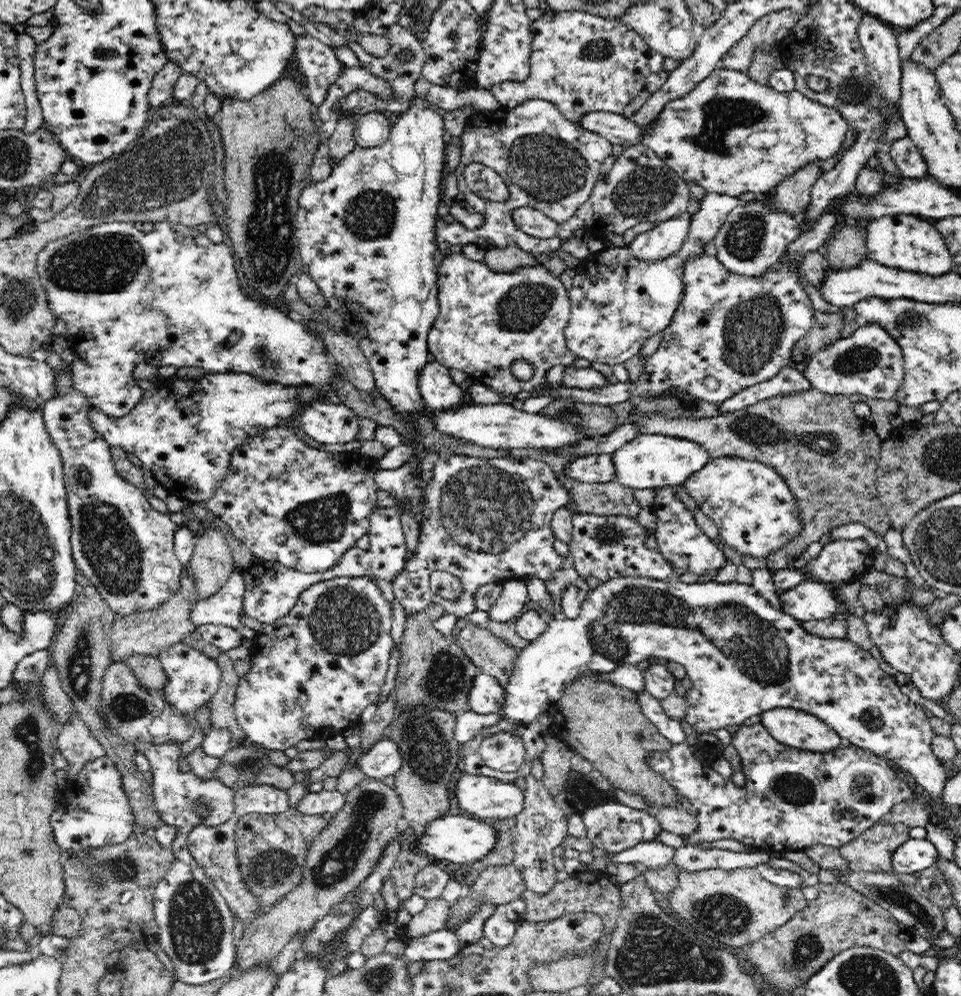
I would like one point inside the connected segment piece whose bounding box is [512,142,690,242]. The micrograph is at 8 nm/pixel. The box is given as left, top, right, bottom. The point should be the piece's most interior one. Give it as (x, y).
(641, 187)

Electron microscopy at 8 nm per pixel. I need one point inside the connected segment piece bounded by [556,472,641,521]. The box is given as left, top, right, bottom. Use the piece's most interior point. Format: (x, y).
(611, 497)

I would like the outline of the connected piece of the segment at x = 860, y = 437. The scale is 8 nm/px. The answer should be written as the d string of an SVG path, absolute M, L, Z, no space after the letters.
M810 388L804 392L776 395L747 406L744 410L708 418L666 418L660 413L643 414L643 411L632 409L628 422L636 425L636 429L640 429L640 434L661 434L691 439L708 450L710 459L721 457L754 459L767 464L782 475L791 493L794 494L796 506L803 519L803 529L796 538L792 538L786 545L782 545L765 558L767 569L771 572L792 566L796 558L806 551L812 542L819 541L821 536L828 534L833 528L848 523L860 523L878 536L884 536L888 528L891 528L886 509L877 495L876 476L870 474L877 468L883 440L874 431L869 419L856 416L852 402L843 394L824 394Z

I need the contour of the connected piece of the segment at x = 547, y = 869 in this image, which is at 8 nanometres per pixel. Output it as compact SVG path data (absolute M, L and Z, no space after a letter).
M531 774L525 777L524 810L515 816L514 860L512 864L518 868L525 885L536 894L546 894L556 884L556 868L552 863L554 848L560 846L567 836L566 815L550 797L544 783Z

